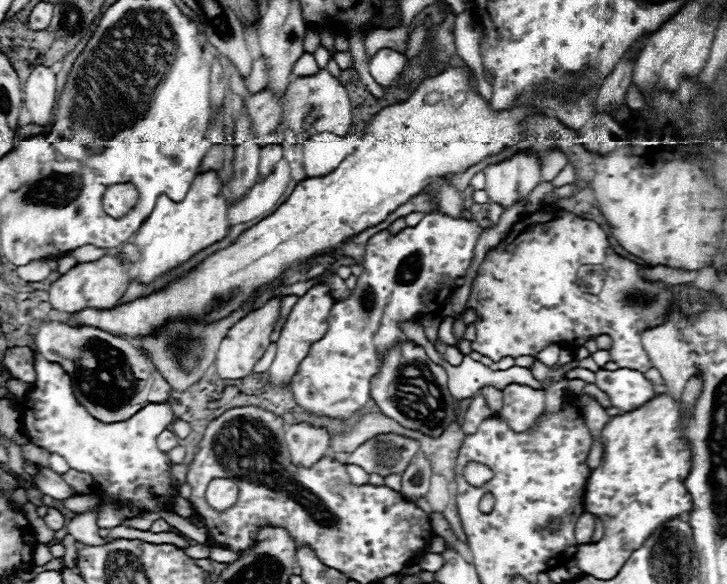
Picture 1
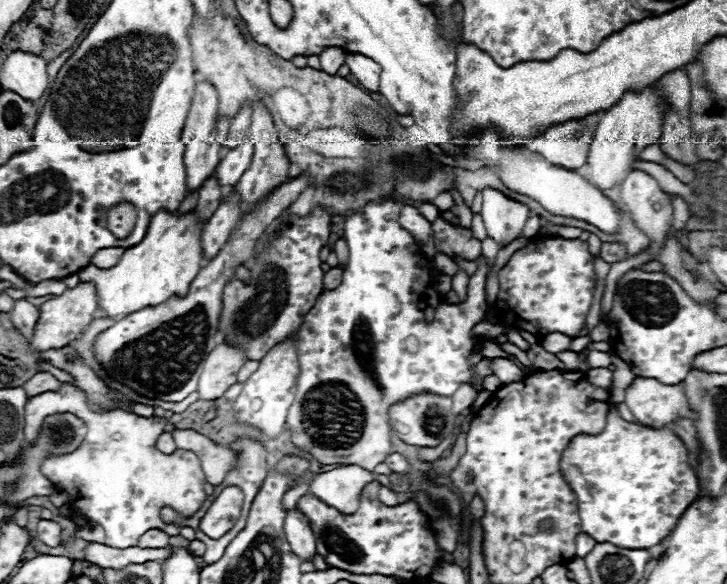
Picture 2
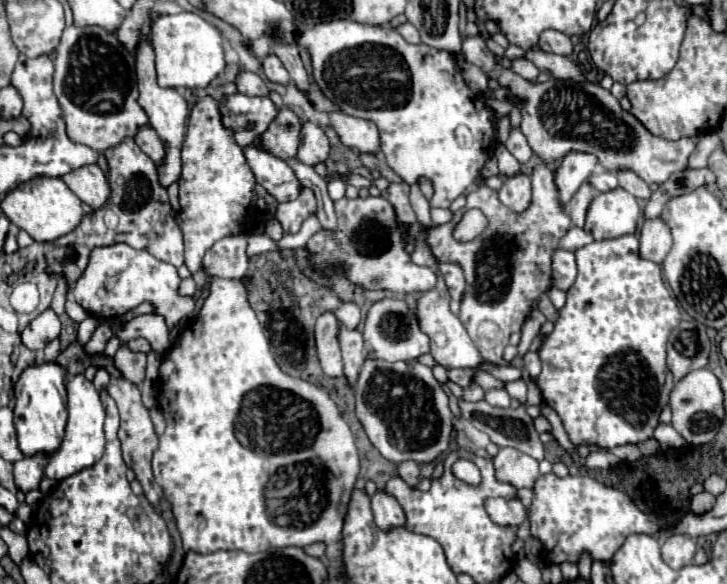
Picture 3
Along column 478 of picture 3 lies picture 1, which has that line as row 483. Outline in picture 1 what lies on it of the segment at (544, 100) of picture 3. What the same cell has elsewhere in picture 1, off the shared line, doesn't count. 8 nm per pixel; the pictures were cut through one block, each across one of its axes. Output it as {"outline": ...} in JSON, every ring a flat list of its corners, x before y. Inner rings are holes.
{"outline":[[42,468,42,472,34,478,34,482,42,490,42,494,48,494,56,500,66,500,66,498,72,498,72,496,78,494,78,492,74,492,72,486,68,486,58,474,54,474,48,468]]}

